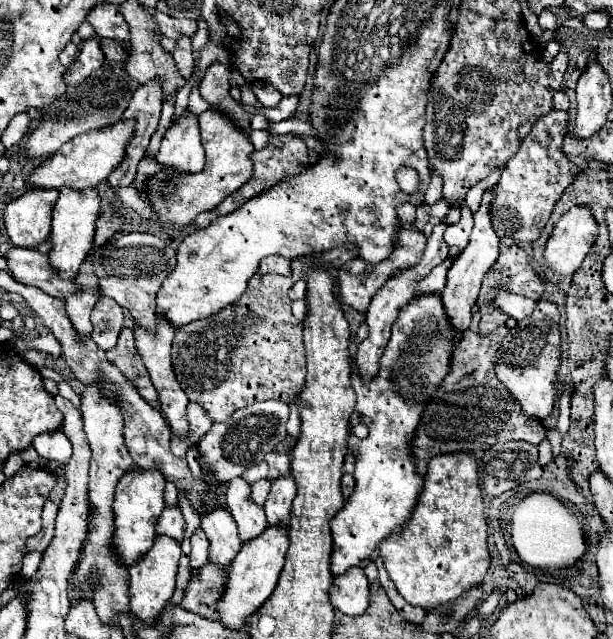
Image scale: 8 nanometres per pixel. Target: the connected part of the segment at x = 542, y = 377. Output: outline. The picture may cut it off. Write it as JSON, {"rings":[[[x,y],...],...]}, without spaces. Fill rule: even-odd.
{"rings":[[[540,299],[536,309],[524,321],[518,321],[514,329],[502,341],[498,349],[496,361],[496,377],[498,381],[512,393],[512,397],[520,403],[522,413],[530,419],[546,419],[554,409],[554,399],[558,393],[558,357],[560,357],[560,313],[554,303]]]}

